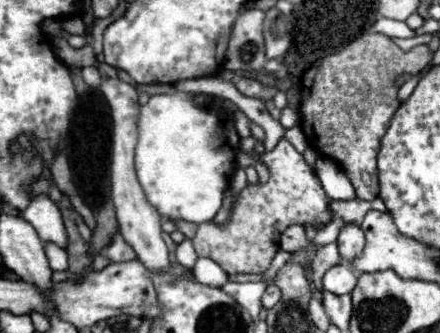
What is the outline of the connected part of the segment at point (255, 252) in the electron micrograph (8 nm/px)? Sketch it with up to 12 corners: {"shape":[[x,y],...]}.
{"shape":[[286,139],[262,155],[230,217],[200,223],[198,257],[268,271],[290,225],[324,227],[330,199]]}

